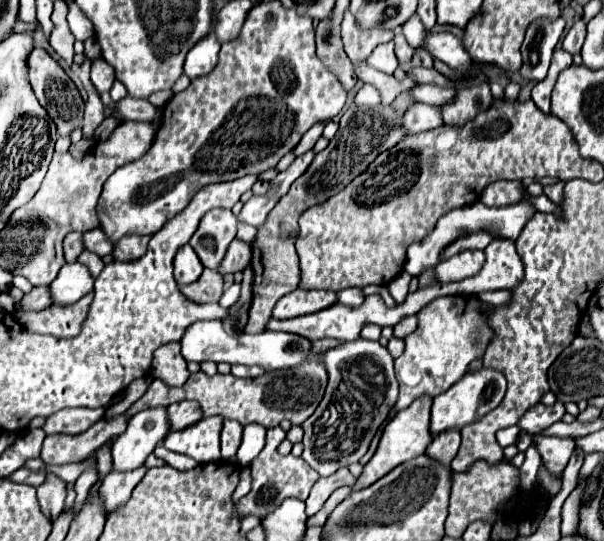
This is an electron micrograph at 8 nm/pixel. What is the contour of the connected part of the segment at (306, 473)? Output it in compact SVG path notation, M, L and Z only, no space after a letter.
M272 427L266 431L266 445L260 451L260 455L252 461L252 491L236 505L236 513L240 517L256 515L264 519L268 513L272 513L284 499L296 497L306 499L312 485L318 481L318 473L300 457L294 455L280 455L276 447L286 439L286 431L282 427Z

